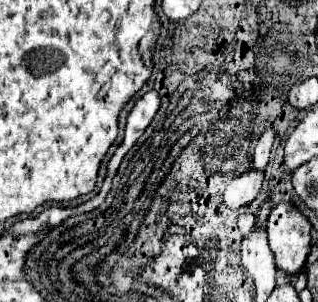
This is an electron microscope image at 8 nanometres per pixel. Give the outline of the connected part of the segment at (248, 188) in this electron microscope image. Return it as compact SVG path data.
M253 167L247 169L243 175L231 179L231 183L227 185L225 195L223 195L225 205L231 209L247 207L259 193L261 183L263 183L263 171L257 171Z

